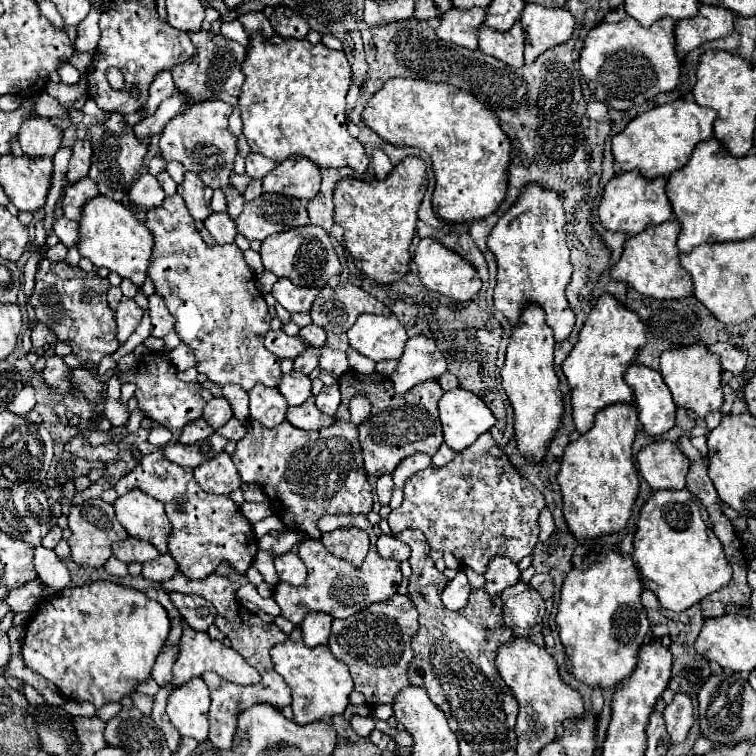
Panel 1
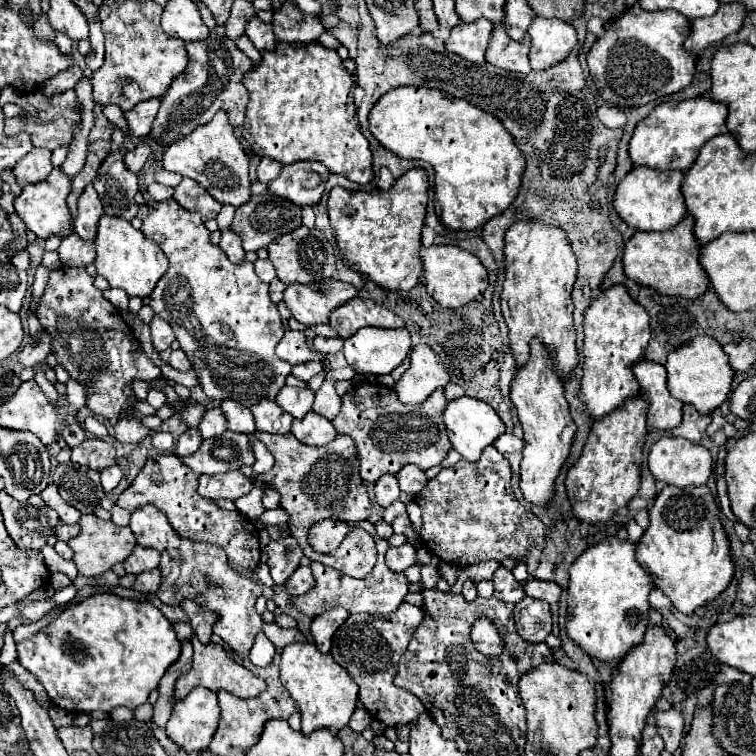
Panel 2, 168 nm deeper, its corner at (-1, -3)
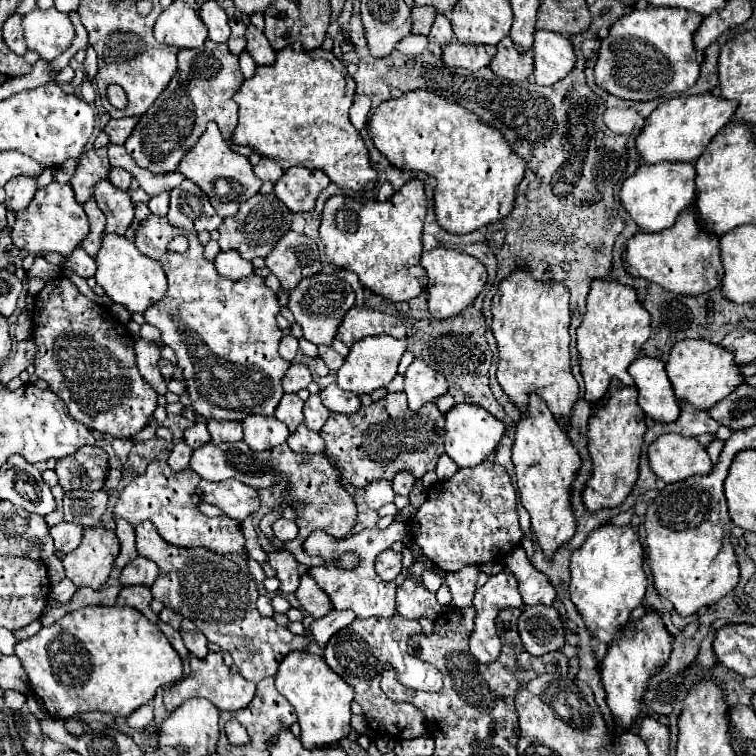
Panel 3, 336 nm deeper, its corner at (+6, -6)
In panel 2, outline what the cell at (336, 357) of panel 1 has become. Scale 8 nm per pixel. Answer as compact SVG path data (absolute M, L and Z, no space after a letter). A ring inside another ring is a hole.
M287 330L281 342L277 344L277 356L289 364L303 364L309 360L323 360L325 356L319 352L313 352L307 342L305 334L297 330Z

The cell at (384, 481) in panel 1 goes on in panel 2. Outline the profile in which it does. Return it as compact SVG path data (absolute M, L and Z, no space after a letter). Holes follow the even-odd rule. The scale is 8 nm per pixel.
M383 474L377 482L375 482L375 500L379 506L387 508L389 504L393 504L399 498L399 484L397 478L393 474Z

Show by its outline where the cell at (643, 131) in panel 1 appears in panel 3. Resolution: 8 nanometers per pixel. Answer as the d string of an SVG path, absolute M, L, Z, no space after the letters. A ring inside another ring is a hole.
M712 93L674 97L668 103L658 105L636 137L636 149L644 163L694 163L700 153L708 147L710 139L730 121L736 109L736 101L720 99Z

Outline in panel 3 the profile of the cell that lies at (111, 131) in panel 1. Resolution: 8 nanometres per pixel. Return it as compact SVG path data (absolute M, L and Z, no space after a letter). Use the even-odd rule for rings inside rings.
M102 179L94 187L94 199L106 215L106 231L124 235L134 219L134 203L130 193L112 185L110 179Z

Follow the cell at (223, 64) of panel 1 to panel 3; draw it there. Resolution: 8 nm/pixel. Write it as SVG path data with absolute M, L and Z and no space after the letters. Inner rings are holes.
M208 39L200 49L180 49L178 79L172 79L154 101L154 107L140 117L124 143L126 151L140 167L150 169L152 173L168 173L178 167L178 161L184 157L186 149L198 141L208 121L216 121L222 137L228 141L238 121L238 105L232 97L242 83L244 77L238 67L238 57L228 51L226 43L218 45Z

